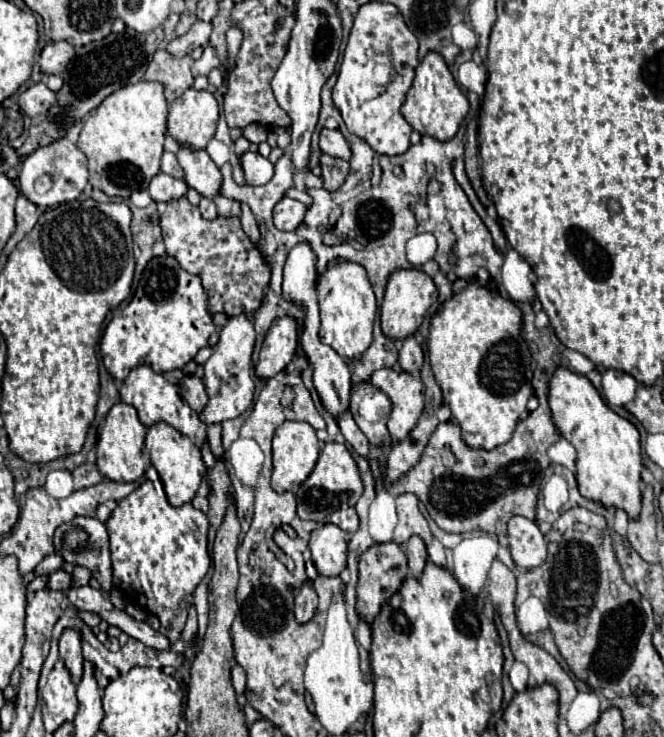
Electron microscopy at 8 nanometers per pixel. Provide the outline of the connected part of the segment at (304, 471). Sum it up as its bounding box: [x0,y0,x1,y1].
[272,421,320,493]

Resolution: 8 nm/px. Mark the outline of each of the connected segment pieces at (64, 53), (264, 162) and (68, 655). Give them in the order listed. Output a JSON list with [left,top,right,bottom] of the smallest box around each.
[[40,41,74,75],[240,151,274,185],[58,629,84,685]]

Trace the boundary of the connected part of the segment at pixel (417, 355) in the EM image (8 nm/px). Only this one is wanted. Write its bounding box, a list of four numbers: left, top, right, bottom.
[398,337,424,377]

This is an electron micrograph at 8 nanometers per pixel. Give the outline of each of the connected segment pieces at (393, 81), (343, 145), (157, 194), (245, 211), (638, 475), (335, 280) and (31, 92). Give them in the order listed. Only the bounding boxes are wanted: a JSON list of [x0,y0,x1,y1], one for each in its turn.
[[332,1,418,155],[320,129,350,159],[150,173,188,203],[240,205,260,245],[548,367,642,519],[318,259,376,363],[18,81,56,119]]

